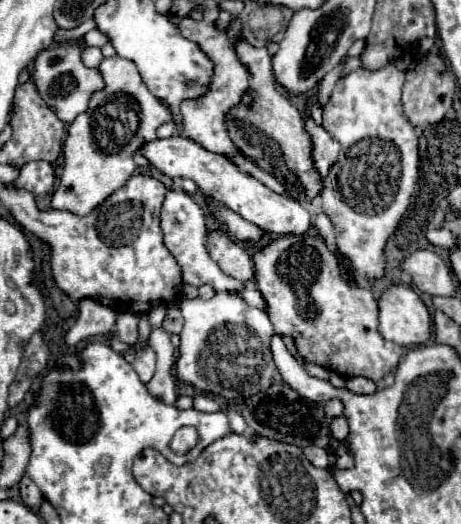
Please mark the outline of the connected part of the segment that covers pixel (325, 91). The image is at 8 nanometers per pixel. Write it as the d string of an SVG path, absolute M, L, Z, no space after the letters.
M339 63L333 71L329 71L323 79L321 79L321 83L319 83L319 103L321 105L325 105L327 101L329 101L329 97L331 97L331 91L333 91L333 85L337 83L337 79L339 79L339 73L341 73L341 69L343 69L343 65Z

